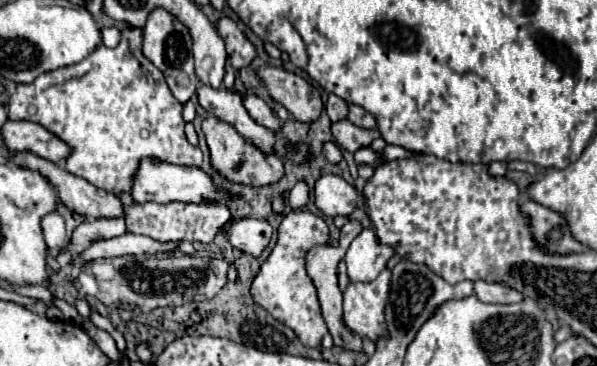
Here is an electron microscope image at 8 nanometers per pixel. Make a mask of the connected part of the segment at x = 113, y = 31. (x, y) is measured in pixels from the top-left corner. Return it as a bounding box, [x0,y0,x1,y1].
[102,28,120,48]

